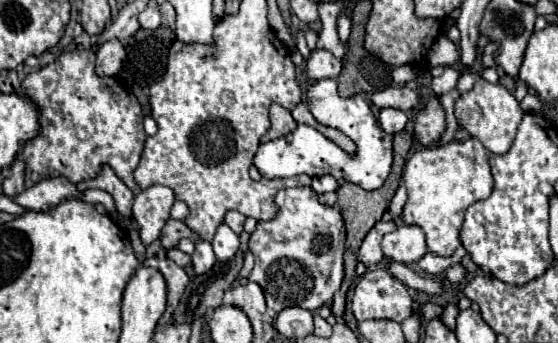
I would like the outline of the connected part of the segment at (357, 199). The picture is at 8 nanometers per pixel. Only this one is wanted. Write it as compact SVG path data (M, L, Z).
M400 131L394 135L394 163L392 163L392 173L388 175L388 181L376 189L376 191L364 191L360 189L358 185L352 185L352 183L344 183L342 187L338 187L336 195L338 195L338 207L340 207L340 213L346 221L346 253L344 253L344 281L342 281L342 287L336 291L334 295L334 303L332 303L332 313L334 317L340 321L342 319L342 313L344 313L344 305L346 305L346 293L352 285L352 279L356 275L356 263L358 263L358 249L360 249L360 243L364 241L366 233L374 227L374 223L378 219L382 219L384 211L388 209L398 185L400 185L400 179L402 179L402 169L404 169L404 163L406 163L406 157L410 153L410 147L412 147L412 135L408 131Z

